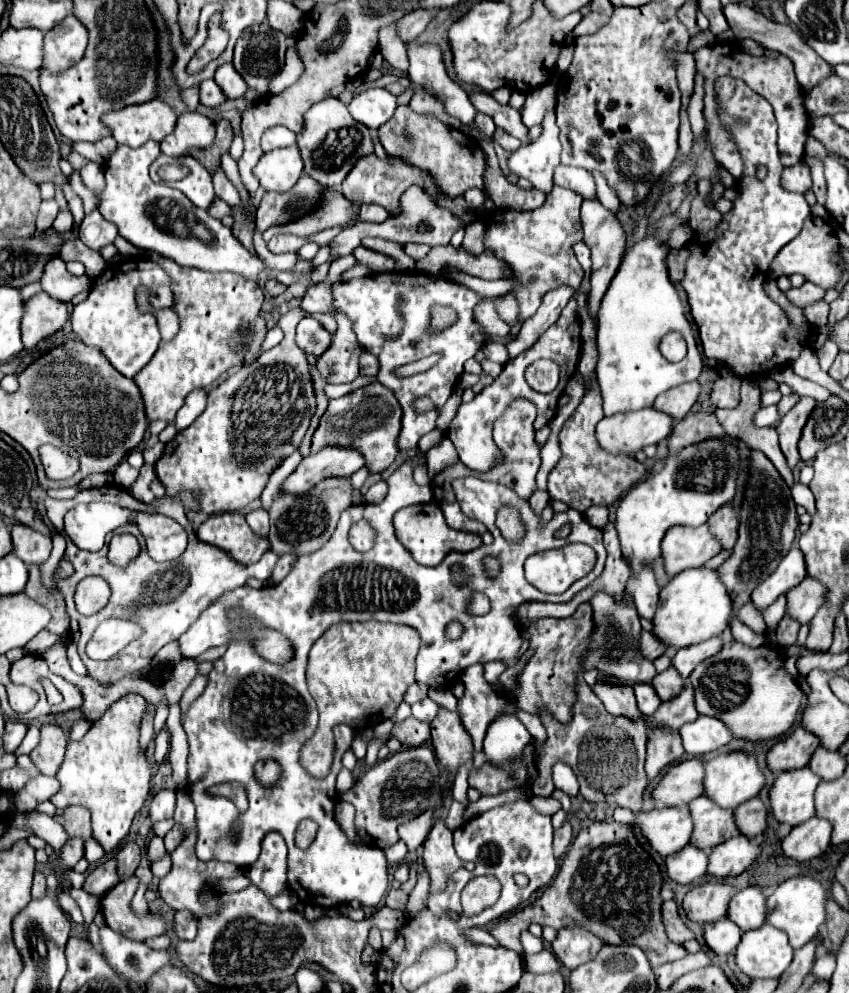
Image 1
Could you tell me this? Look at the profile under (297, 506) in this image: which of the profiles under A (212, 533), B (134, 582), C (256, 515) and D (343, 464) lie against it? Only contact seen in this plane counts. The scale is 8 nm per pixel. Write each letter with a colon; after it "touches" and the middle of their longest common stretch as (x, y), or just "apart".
A: touches (270, 541)
B: touches (275, 552)
C: touches (268, 523)
D: touches (314, 485)

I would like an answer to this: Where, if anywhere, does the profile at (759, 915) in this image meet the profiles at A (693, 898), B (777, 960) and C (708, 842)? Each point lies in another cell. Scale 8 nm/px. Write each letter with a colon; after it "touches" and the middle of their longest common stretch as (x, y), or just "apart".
A: touches (729, 904)
B: touches (755, 928)
C: apart

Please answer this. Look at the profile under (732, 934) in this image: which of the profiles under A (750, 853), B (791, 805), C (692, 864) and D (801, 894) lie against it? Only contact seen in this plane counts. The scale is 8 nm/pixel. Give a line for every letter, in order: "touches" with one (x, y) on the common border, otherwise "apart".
A: apart
B: apart
C: apart
D: apart

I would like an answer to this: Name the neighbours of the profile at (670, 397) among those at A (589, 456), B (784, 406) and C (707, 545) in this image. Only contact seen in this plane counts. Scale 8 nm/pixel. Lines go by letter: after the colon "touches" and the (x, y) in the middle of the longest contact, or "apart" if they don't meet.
A: apart
B: apart
C: apart

